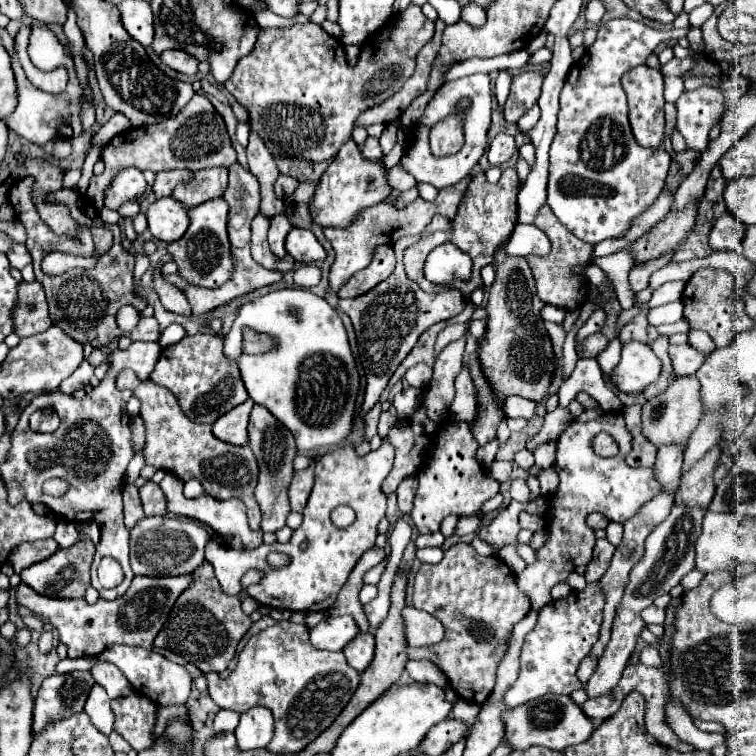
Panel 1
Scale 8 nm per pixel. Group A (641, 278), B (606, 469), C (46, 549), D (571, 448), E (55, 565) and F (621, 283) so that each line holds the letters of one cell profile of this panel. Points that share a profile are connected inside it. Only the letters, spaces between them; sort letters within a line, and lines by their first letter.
A
B D
C
E
F

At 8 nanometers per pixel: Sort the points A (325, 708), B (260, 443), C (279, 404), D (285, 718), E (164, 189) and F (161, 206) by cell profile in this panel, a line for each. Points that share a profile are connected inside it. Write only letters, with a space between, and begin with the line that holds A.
A D
B
C
E
F

